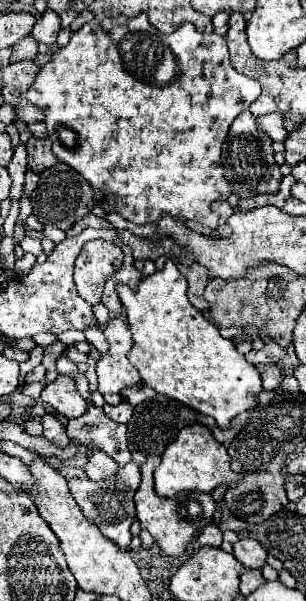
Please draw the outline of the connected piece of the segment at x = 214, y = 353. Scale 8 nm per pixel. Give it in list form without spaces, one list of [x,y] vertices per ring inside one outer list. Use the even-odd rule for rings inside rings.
[[[171,260],[165,262],[163,270],[141,278],[135,292],[127,284],[117,284],[115,290],[133,334],[129,360],[147,386],[215,418],[219,428],[227,428],[233,416],[255,406],[253,396],[263,390],[257,368],[187,300],[187,280]]]

